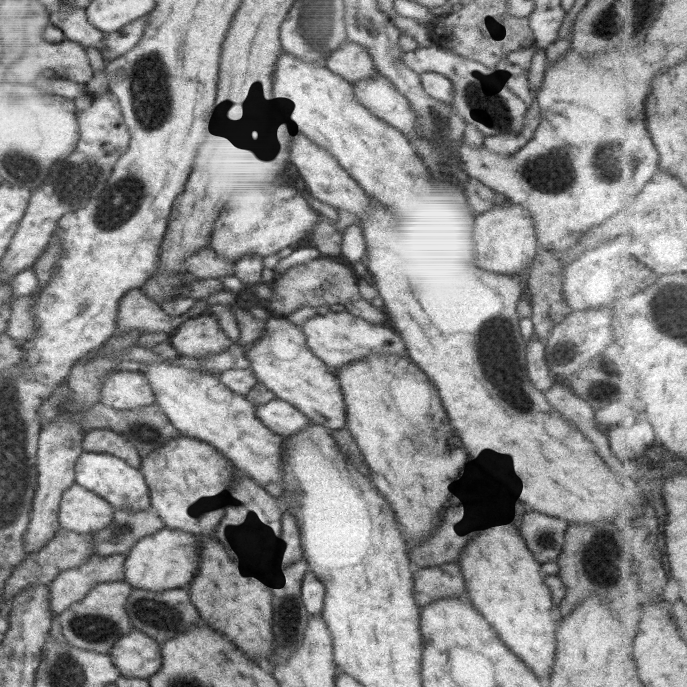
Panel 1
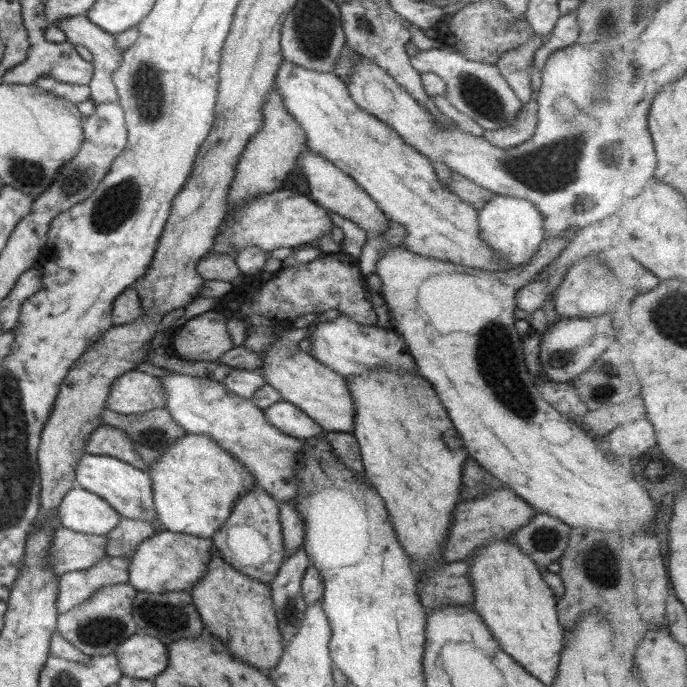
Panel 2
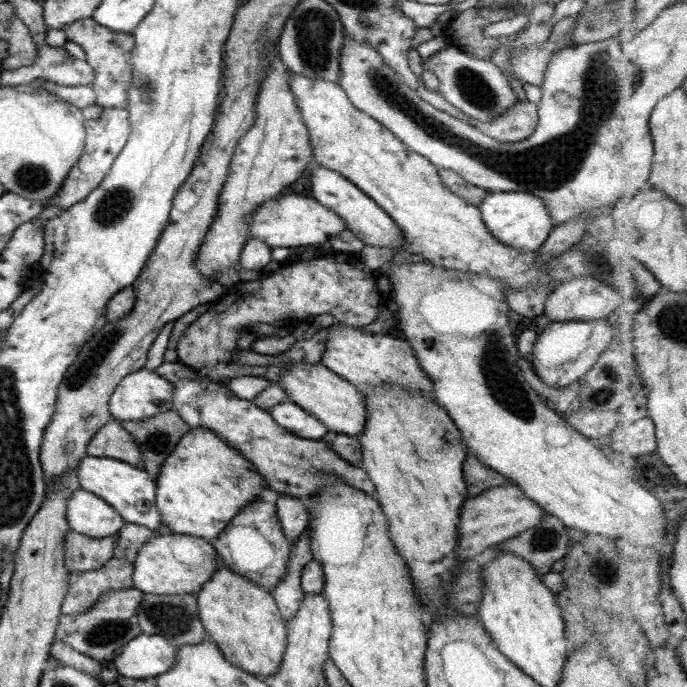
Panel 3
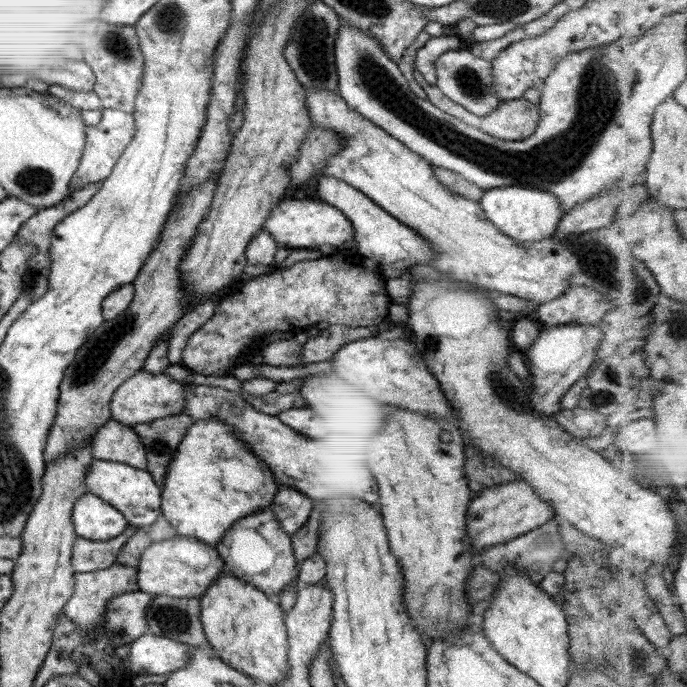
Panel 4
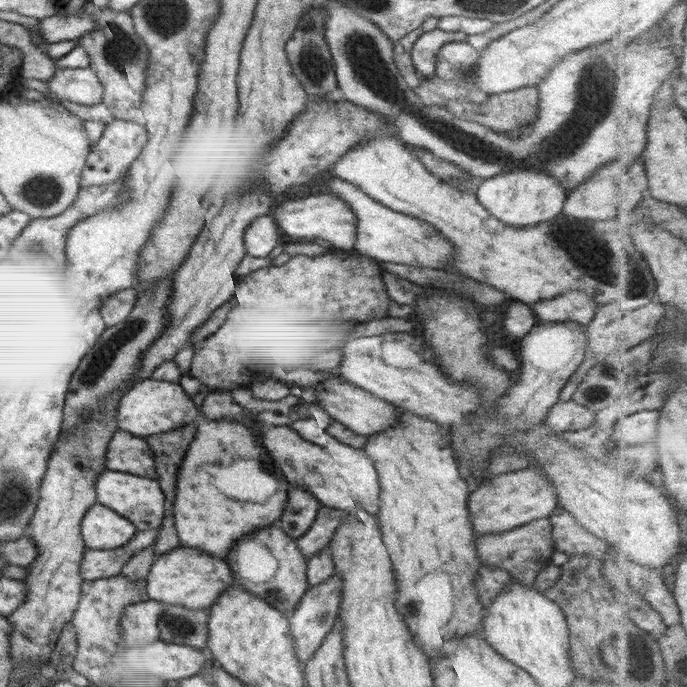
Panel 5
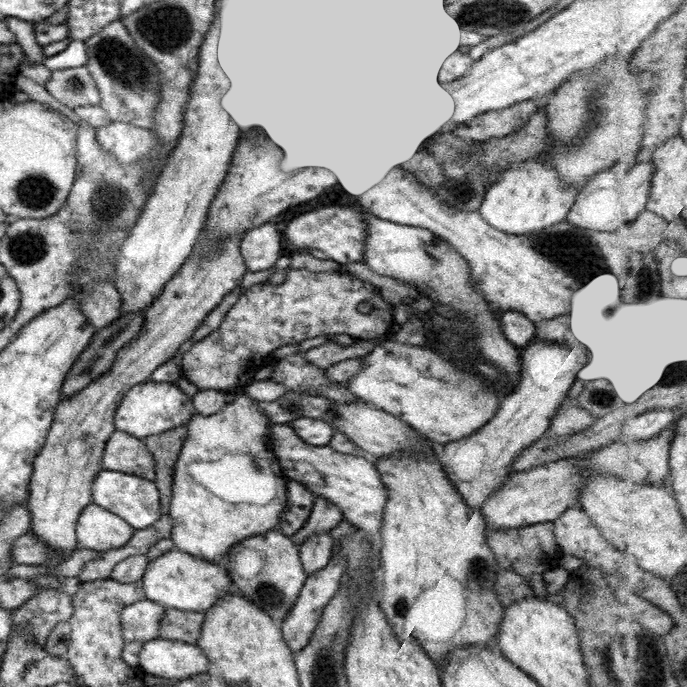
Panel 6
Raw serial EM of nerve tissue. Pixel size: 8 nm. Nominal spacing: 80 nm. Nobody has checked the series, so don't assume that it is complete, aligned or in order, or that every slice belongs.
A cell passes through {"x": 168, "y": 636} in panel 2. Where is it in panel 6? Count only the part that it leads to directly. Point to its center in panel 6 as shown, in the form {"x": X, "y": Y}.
{"x": 182, "y": 626}

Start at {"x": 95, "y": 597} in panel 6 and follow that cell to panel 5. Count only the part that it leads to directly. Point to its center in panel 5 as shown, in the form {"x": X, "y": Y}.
{"x": 99, "y": 658}

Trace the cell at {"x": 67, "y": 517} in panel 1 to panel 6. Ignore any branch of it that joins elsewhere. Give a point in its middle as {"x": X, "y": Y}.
{"x": 97, "y": 530}

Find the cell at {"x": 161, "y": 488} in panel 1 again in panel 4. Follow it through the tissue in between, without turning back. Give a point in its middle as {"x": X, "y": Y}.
{"x": 213, "y": 480}

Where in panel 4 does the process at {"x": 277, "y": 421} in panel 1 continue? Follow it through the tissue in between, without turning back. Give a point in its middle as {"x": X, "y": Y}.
{"x": 306, "y": 423}

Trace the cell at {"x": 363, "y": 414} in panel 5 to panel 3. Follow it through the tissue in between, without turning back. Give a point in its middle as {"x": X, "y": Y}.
{"x": 340, "y": 407}

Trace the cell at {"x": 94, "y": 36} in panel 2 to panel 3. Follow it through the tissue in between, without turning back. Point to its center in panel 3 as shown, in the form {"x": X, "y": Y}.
{"x": 109, "y": 53}

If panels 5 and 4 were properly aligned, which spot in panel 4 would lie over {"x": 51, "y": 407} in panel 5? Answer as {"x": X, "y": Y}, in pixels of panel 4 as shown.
{"x": 47, "y": 400}

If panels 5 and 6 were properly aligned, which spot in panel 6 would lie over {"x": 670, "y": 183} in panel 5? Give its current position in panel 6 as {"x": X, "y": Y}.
{"x": 670, "y": 196}

